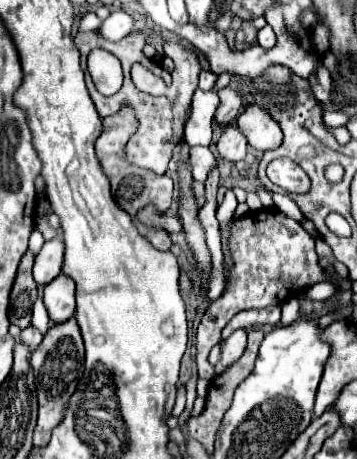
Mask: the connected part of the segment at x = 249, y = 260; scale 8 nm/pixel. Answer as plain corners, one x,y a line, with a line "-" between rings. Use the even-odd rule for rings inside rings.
263,208
261,212
253,212
247,218
251,218
253,222
233,220
231,226
229,248
235,260
231,282
225,294
211,302
197,328
197,368
201,380
211,380
215,376
215,368
209,364
207,356
211,348
219,344
219,332
237,312
281,304
303,288
311,288
317,282
329,280
329,276
317,262
313,236
305,232
299,222
287,218
277,208

